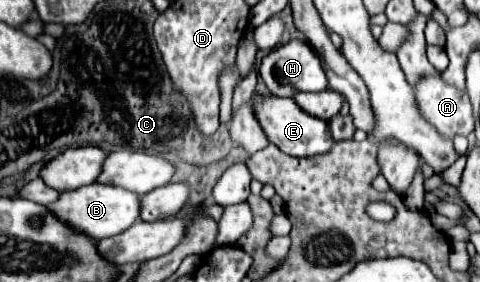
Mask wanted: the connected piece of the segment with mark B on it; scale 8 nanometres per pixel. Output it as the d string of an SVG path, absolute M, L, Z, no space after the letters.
M91 183L91 185L79 187L75 191L63 193L63 199L59 199L59 203L51 203L47 207L51 207L55 211L55 215L61 215L67 225L75 227L75 231L95 235L95 239L105 239L105 237L127 231L135 221L139 221L141 195L127 191L123 187Z

